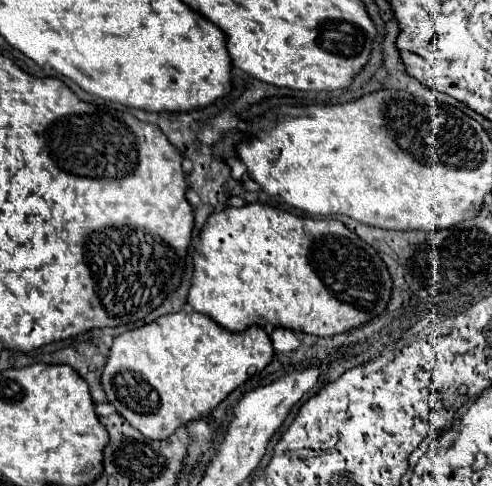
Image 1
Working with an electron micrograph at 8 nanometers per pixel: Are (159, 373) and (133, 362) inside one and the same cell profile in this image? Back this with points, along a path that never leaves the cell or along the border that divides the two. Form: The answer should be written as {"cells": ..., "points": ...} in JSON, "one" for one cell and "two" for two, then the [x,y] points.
{"cells":"one","points":[[144,365]]}

